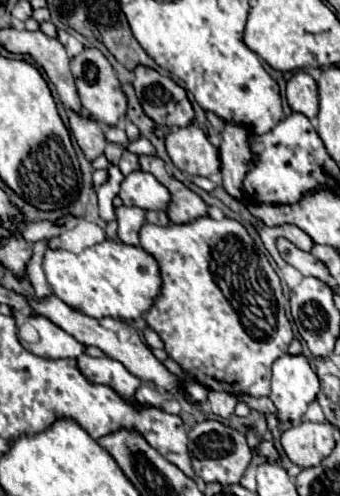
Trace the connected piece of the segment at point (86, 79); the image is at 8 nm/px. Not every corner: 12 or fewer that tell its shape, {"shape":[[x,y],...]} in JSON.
{"shape":[[97,48],[71,58],[81,106],[119,124],[127,98]]}

